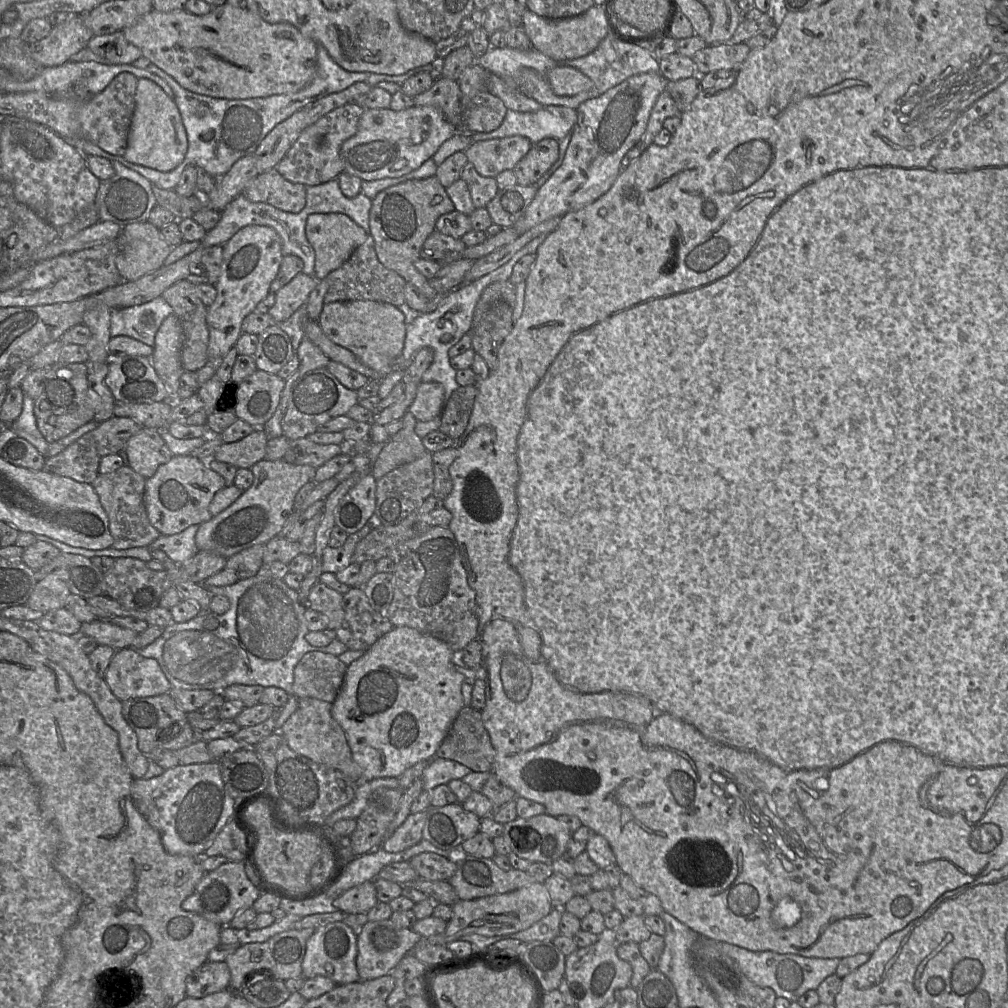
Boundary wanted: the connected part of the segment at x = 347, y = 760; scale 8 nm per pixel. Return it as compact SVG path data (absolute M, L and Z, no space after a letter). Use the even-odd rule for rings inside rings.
M305 697L298 700L296 711L286 720L280 733L289 747L310 760L339 770L355 782L362 780L359 766L353 761L344 730L331 715L332 704L316 698Z

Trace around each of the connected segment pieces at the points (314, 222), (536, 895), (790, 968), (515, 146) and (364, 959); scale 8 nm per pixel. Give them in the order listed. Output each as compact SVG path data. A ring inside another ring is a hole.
M314 213L308 216L305 234L315 251L314 276L318 280L325 279L333 270L346 262L352 253L363 244L368 234L349 216L341 213Z
M534 883L504 894L458 900L451 908L453 915L443 932L450 937L450 942L460 940L461 936L467 934L500 936L526 930L547 916L553 904L544 883Z
M725 942L721 944L721 953L732 958L749 980L761 987L771 988L778 997L785 997L791 1002L798 1001L809 990L817 990L826 977L836 972L840 962L838 958L780 954L773 951L751 951Z
M517 135L473 141L465 153L482 176L495 178L504 170L514 169L532 145L528 138Z
M390 919L368 920L357 934L355 962L360 981L373 980L391 974L406 955L413 953L421 938L412 929L398 927Z

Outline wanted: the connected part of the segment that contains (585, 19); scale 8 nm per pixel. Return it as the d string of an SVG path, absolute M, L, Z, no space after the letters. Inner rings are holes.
M596 4L580 15L562 19L541 17L527 8L523 13L522 26L532 47L557 61L578 58L591 53L611 31L608 15L601 5Z

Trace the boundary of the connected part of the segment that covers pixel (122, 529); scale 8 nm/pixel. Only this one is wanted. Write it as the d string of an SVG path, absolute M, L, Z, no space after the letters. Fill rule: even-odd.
M124 464L117 470L99 474L92 486L109 521L109 530L113 537L112 547L118 550L133 547L148 547L161 533L154 528L147 516L143 495L146 478L136 473L130 466Z

